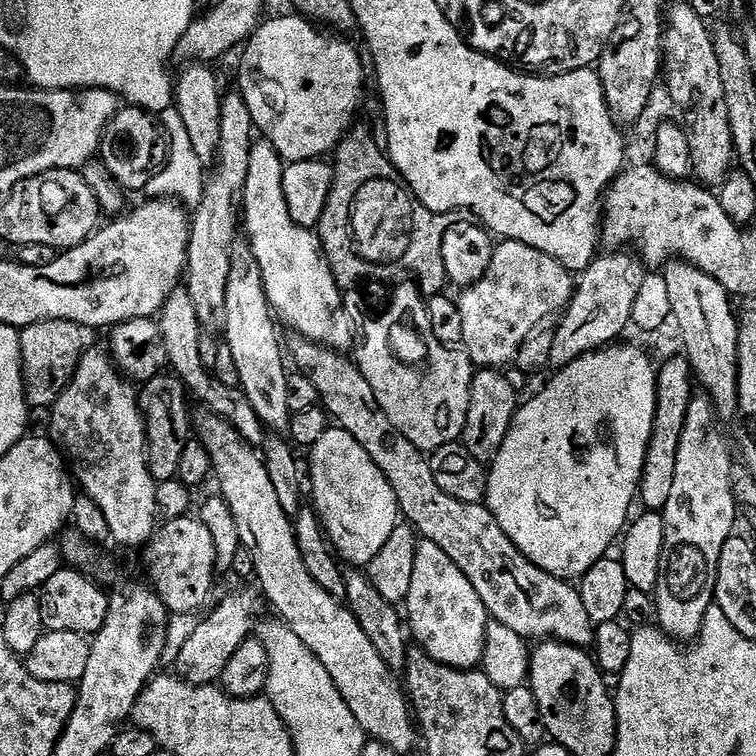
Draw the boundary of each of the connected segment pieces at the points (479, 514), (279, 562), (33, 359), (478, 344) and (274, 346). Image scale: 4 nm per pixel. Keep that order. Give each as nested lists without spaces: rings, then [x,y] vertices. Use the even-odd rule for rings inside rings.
[[[303,338],[295,342],[292,352],[290,348],[291,359],[292,356],[296,359],[301,373],[312,377],[324,411],[374,458],[374,466],[386,474],[398,498],[403,519],[423,539],[441,548],[450,562],[470,578],[489,617],[497,624],[510,626],[514,634],[528,642],[558,640],[587,649],[594,640],[594,622],[590,614],[586,614],[586,602],[582,602],[579,587],[567,579],[550,575],[523,556],[483,503],[467,504],[443,492],[438,482],[434,482],[425,453],[414,447],[392,425],[390,418],[386,418],[374,398],[374,390],[370,390],[370,382],[366,382],[349,357],[348,360],[344,357],[347,355],[343,351]]]
[[[212,418],[205,426],[202,443],[212,453],[214,476],[220,479],[219,491],[234,514],[234,522],[238,522],[240,543],[252,555],[254,576],[260,579],[263,599],[276,607],[275,615],[326,666],[326,674],[334,678],[338,694],[350,706],[350,714],[358,718],[360,729],[398,754],[410,751],[416,740],[418,744],[418,728],[410,711],[409,697],[401,681],[382,662],[382,654],[366,638],[366,630],[362,630],[352,611],[310,578],[310,570],[306,570],[306,562],[302,562],[298,550],[293,521],[278,502],[261,453],[244,443],[236,429],[220,418]]]
[[[47,320],[20,332],[20,357],[23,360],[25,396],[33,409],[51,408],[72,380],[85,350],[85,331],[79,324],[65,320]]]
[[[501,239],[493,247],[490,268],[478,282],[459,293],[458,305],[462,316],[462,348],[473,365],[484,370],[496,370],[500,364],[517,359],[532,331],[547,316],[567,309],[574,291],[573,273],[567,272],[560,261],[534,250],[517,240]]]
[[[237,242],[230,254],[230,278],[226,282],[226,326],[222,336],[234,354],[238,366],[239,388],[250,398],[250,406],[258,414],[265,429],[280,434],[289,427],[290,413],[286,406],[286,382],[290,375],[284,369],[286,352],[280,349],[276,333],[277,317],[266,298],[262,274],[252,248],[246,242]]]

